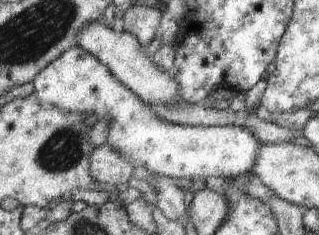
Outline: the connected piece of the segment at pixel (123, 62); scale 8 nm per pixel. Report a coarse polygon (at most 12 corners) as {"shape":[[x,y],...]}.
{"shape":[[104,22],[80,46],[151,105],[181,102],[172,73]]}

